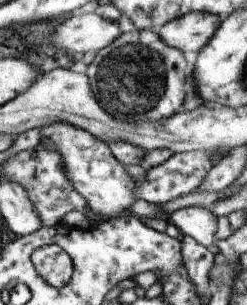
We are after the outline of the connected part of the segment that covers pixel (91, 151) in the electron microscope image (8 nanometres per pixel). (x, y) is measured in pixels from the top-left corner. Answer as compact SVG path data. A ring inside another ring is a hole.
M50 122L48 126L40 126L39 129L40 144L44 144L46 148L56 146L58 154L62 156L62 168L74 190L86 198L89 213L100 216L100 221L106 221L108 218L118 218L120 214L128 212L137 200L134 196L136 184L121 162L114 158L105 142L94 138L85 130L64 122Z

